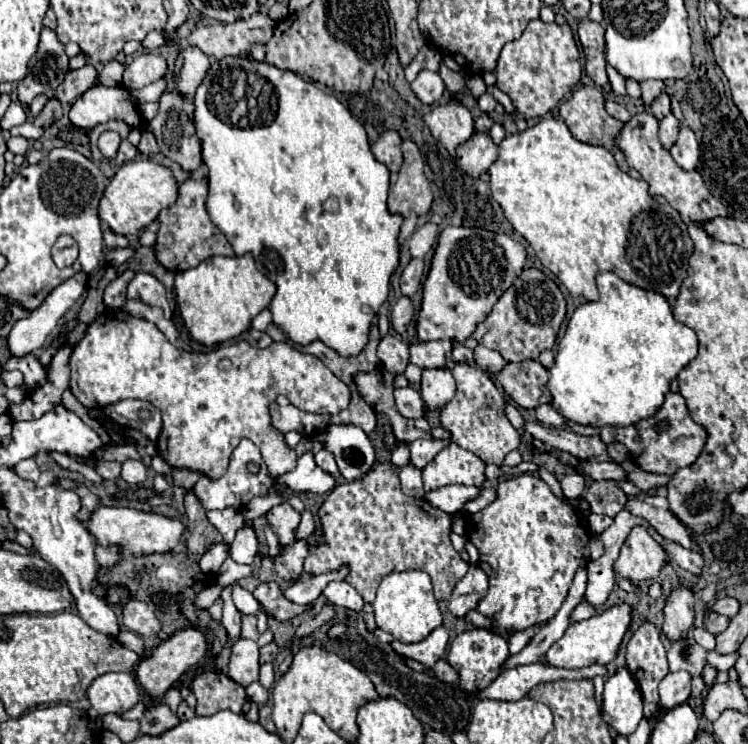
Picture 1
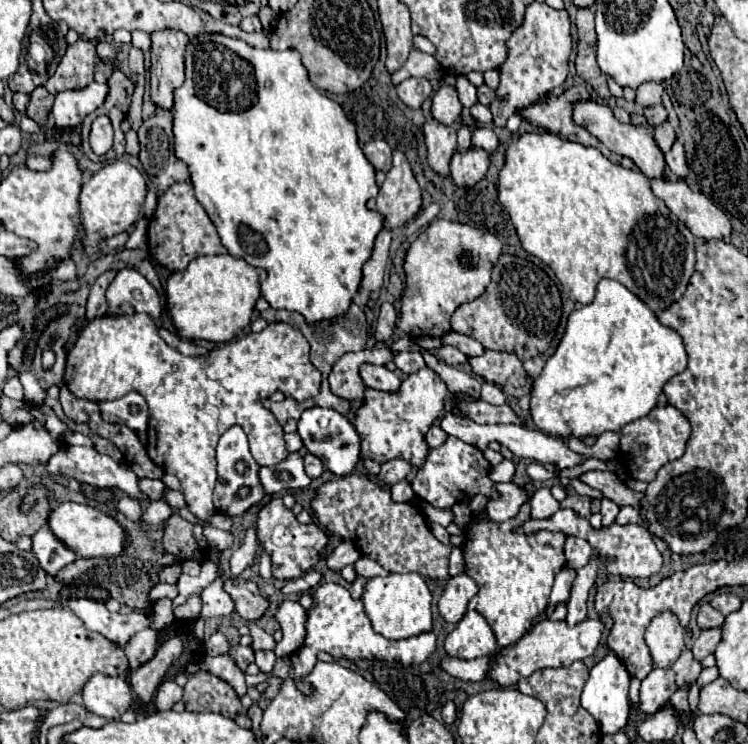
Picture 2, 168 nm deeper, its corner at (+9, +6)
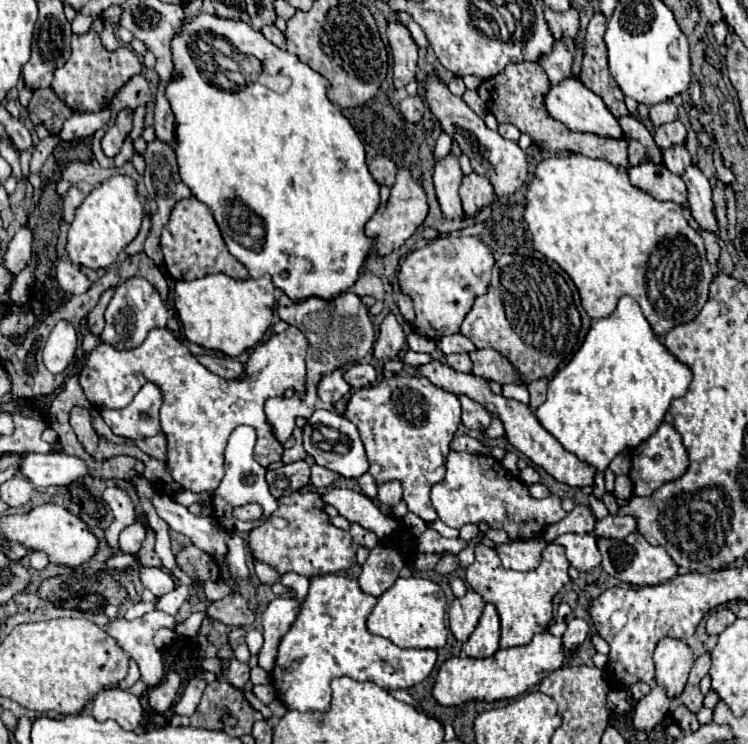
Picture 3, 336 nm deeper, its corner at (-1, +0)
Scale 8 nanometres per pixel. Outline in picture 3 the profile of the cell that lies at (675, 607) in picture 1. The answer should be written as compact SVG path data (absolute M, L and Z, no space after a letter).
M664 638L656 646L656 652L654 652L656 684L666 690L666 696L670 700L682 694L692 662L694 662L694 654L682 640Z

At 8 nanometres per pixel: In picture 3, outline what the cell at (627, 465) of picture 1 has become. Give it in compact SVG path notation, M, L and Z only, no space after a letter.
M460 396L462 402L462 424L470 430L482 430L488 428L492 422L492 416L482 408L478 402L470 400L468 396Z

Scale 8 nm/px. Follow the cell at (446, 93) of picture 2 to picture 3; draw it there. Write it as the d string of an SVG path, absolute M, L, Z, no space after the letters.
M440 134L440 138L436 140L436 146L434 146L434 162L442 160L444 156L448 156L448 154L450 154L450 148L452 148L452 140L450 140L450 136Z

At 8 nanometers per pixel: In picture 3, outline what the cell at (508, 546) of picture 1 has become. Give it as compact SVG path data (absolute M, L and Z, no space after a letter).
M548 544L542 552L542 562L532 572L514 572L506 570L500 564L498 554L484 546L476 546L476 560L466 568L466 582L474 592L478 592L486 602L492 602L500 614L502 622L502 638L500 648L512 648L512 646L524 646L528 644L536 634L546 632L550 620L552 620L552 596L560 592L560 588L570 582L568 578L570 562L566 560L564 546Z

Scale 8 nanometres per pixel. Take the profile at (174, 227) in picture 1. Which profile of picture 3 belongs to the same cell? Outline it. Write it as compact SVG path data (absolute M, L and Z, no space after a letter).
M194 196L180 200L174 206L166 228L162 230L162 252L164 252L166 270L176 280L196 280L196 278L202 278L206 274L216 274L216 272L222 272L234 280L250 278L246 266L238 262L226 250L226 244L214 222L212 212L206 208L206 204L202 204Z

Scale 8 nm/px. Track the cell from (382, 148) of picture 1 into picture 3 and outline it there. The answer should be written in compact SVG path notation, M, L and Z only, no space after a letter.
M378 156L374 160L368 162L368 170L372 174L372 178L380 184L380 186L392 186L394 184L394 176L396 176L396 164L390 158Z

